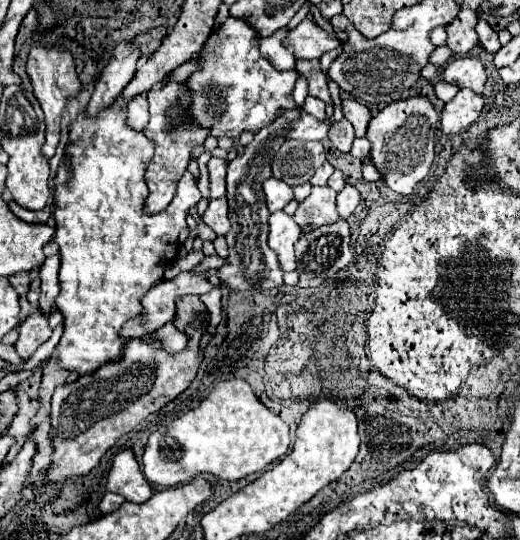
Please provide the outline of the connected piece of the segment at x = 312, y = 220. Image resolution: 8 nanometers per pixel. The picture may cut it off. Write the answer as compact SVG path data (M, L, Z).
M313 187L311 195L305 201L301 201L297 211L293 213L293 219L301 227L301 231L307 225L317 229L317 227L335 223L339 219L335 197L337 193L331 187Z

